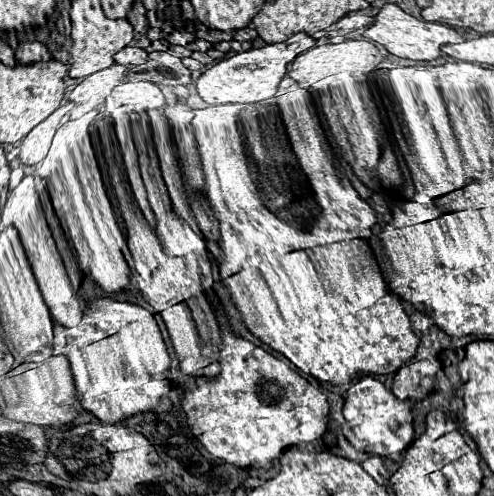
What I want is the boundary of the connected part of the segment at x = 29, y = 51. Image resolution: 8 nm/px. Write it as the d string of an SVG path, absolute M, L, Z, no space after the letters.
M35 41L35 43L21 43L15 51L15 57L21 65L33 65L39 61L49 61L51 53L43 43Z

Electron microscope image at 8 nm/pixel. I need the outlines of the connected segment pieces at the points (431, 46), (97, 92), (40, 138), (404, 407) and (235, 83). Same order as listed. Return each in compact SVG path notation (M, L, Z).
M383 5L379 15L375 17L375 23L363 33L363 37L373 41L373 43L383 45L391 55L397 55L397 57L403 57L403 59L413 59L413 61L433 61L433 59L441 57L443 45L463 41L463 37L453 27L415 19L413 15L405 13L397 5Z
M113 63L107 69L101 69L89 77L85 77L71 93L69 93L69 101L75 103L71 117L81 117L91 109L97 109L101 103L105 103L105 99L109 97L109 93L125 79L127 75L127 67Z
M67 101L65 105L61 105L57 111L53 111L45 121L41 121L37 127L33 127L29 131L29 135L21 141L21 153L19 159L25 165L37 165L39 161L45 159L51 139L57 131L57 127L61 127L63 123L69 121L69 111L71 111L71 103Z
M369 375L361 377L347 391L343 415L345 415L343 435L361 453L391 457L393 453L405 451L415 437L413 415L411 415L409 405L405 401L399 401L381 381L369 377Z
M297 33L289 37L283 43L265 45L261 49L249 49L243 53L235 53L233 57L221 59L213 67L209 67L199 79L197 79L197 91L201 99L209 105L221 105L221 103L259 103L265 99L271 99L277 91L277 85L285 77L287 63L293 61L303 51L315 47L315 39L311 39L307 33Z

